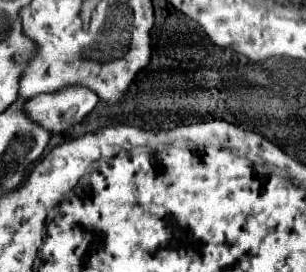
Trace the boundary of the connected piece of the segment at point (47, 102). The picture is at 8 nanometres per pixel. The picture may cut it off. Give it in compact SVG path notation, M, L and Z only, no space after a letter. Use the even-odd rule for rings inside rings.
M67 87L67 91L35 95L25 103L25 113L45 129L63 133L79 123L97 103L99 99L89 87Z

